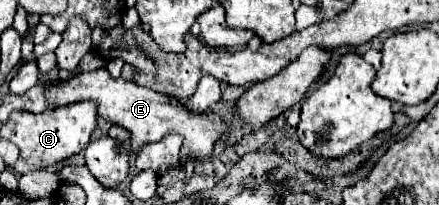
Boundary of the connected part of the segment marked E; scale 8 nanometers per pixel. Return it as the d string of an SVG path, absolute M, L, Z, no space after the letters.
M106 69L86 71L86 73L72 77L70 81L56 81L46 89L46 99L50 103L54 103L56 107L78 103L78 101L98 101L98 115L100 117L130 131L130 151L132 153L142 149L146 143L160 141L164 137L164 133L176 131L184 137L184 143L180 149L182 163L208 157L214 149L214 143L228 131L228 123L220 115L216 115L212 111L194 113L194 111L186 109L184 103L176 101L170 95L136 85L134 81L124 81L122 77L112 79Z

